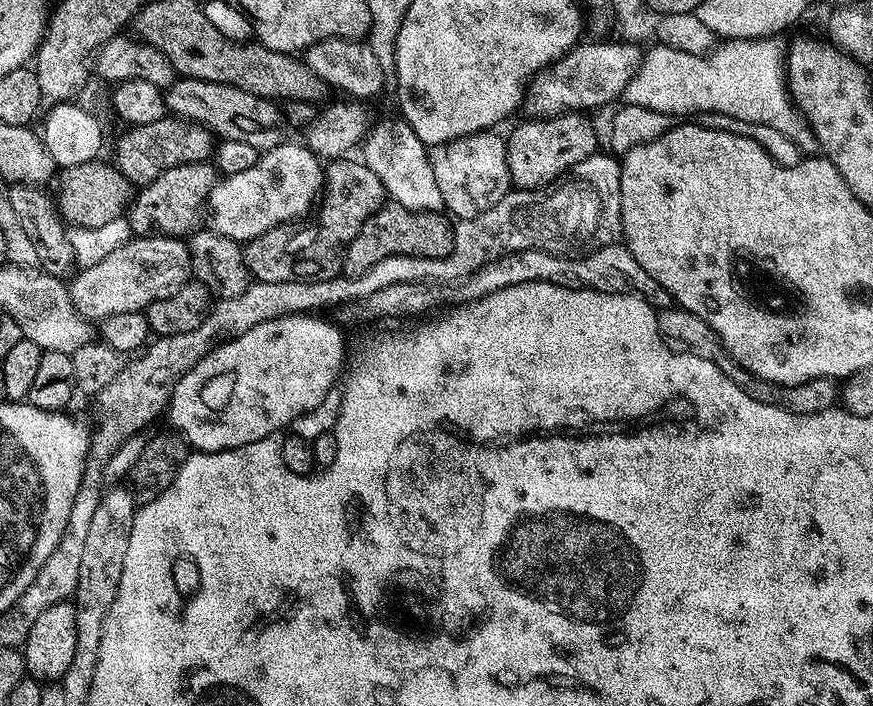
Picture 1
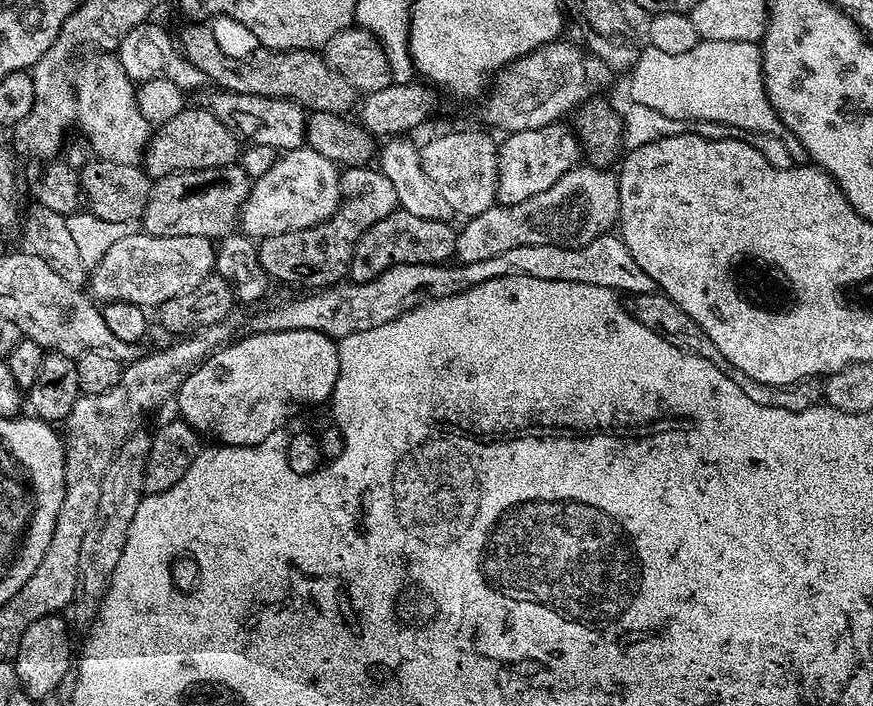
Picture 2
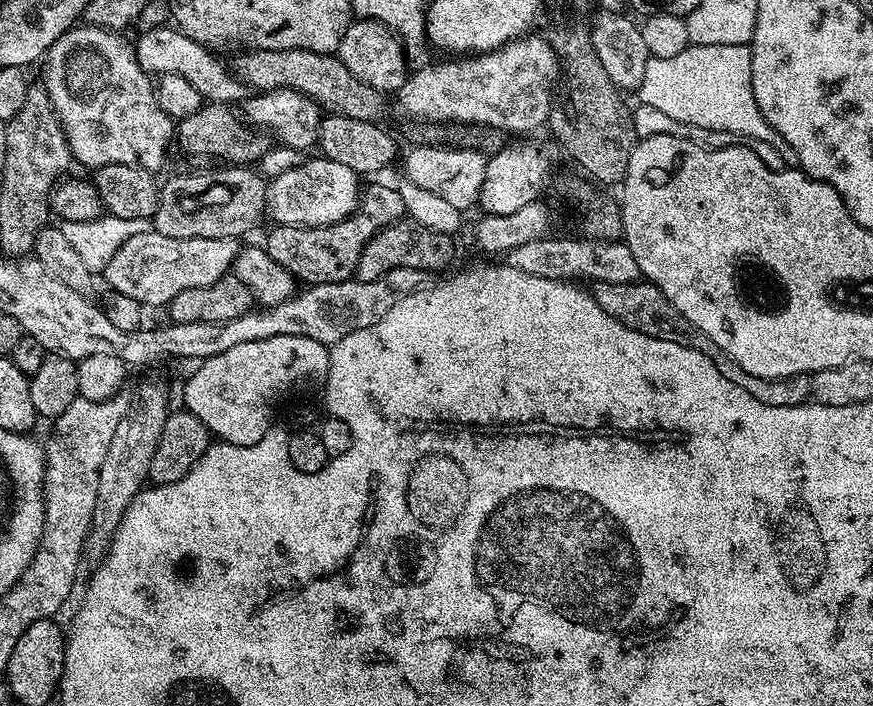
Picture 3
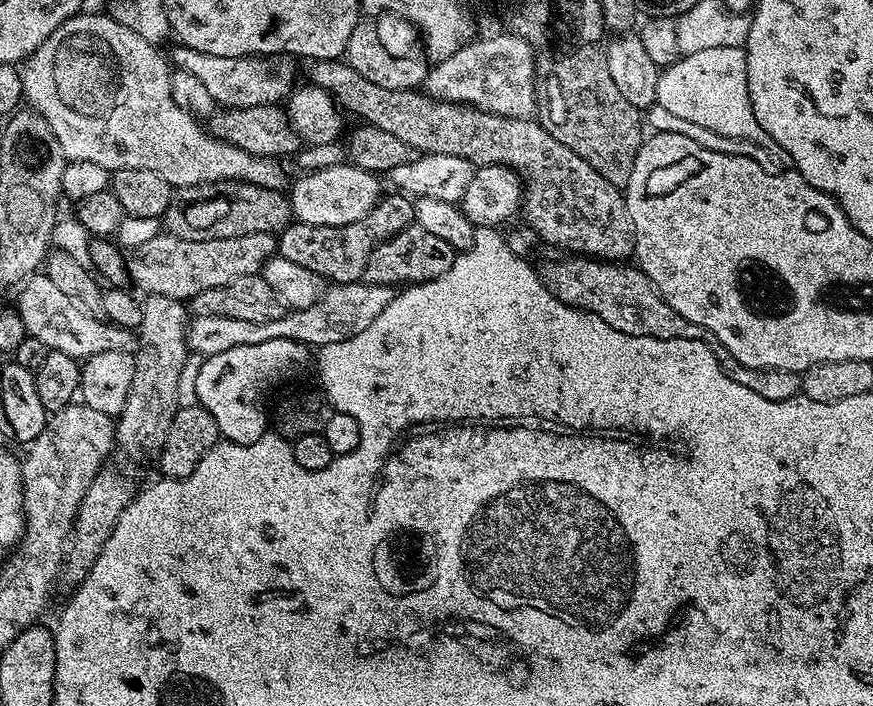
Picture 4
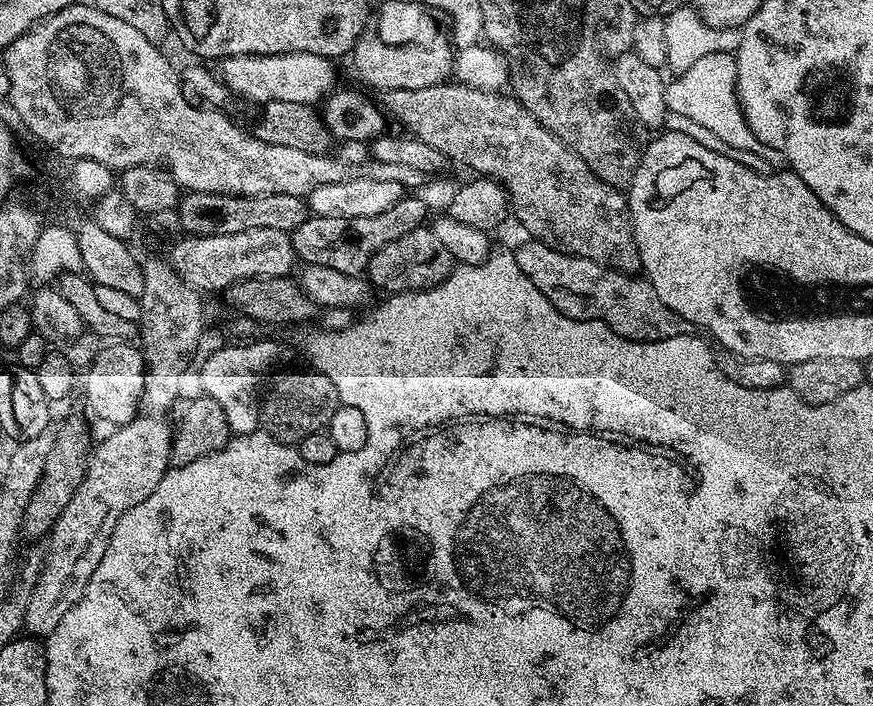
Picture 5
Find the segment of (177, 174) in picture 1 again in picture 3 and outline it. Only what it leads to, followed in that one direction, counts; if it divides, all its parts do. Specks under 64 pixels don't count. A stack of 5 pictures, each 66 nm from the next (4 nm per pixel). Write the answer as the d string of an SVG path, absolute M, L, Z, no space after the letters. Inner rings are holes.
M212 166L209 172L188 172L160 184L160 201L152 215L152 227L166 238L244 238L266 212L268 184L259 171L248 166Z

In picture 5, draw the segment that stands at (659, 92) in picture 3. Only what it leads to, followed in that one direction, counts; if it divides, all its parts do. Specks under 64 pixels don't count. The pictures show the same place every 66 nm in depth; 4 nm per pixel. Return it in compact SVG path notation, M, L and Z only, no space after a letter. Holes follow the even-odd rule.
M731 52L722 54L706 54L685 72L673 75L666 84L666 106L669 112L682 114L691 121L703 125L711 133L729 146L738 150L750 150L750 154L758 154L766 158L769 169L780 170L785 167L786 161L782 150L774 150L774 146L766 146L758 138L754 138L754 130L746 122L742 114L740 99L736 93L736 79L738 78L738 66L735 55Z

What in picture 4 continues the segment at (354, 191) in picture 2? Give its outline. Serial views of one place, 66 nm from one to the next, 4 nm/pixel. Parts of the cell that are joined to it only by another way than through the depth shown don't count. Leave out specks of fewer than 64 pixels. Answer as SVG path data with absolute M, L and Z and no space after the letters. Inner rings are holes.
M403 194L381 195L380 200L366 214L366 218L358 218L358 222L350 222L346 226L310 226L293 222L279 233L278 255L295 262L298 266L306 266L306 270L314 270L326 282L332 284L355 284L363 281L366 262L370 254L382 242L394 238L402 230L414 223L414 203Z

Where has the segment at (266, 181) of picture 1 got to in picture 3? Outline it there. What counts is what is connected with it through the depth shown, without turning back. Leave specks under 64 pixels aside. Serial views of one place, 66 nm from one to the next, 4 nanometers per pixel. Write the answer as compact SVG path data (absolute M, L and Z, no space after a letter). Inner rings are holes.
M306 158L302 166L294 166L292 170L286 170L286 174L271 177L266 212L269 217L273 216L276 224L321 228L344 220L355 210L362 191L361 177L339 162L317 159Z

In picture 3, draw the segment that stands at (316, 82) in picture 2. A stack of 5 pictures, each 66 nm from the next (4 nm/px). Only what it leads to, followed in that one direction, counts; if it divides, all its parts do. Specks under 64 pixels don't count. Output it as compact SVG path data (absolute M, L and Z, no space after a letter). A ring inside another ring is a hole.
M255 50L245 51L245 56L240 56L236 61L231 61L232 75L237 76L245 89L255 90L257 93L289 88L306 94L325 113L341 115L342 118L383 121L385 93L374 90L374 86L366 86L362 78L354 78L350 70L339 58L339 55L330 52L315 52L314 50Z

